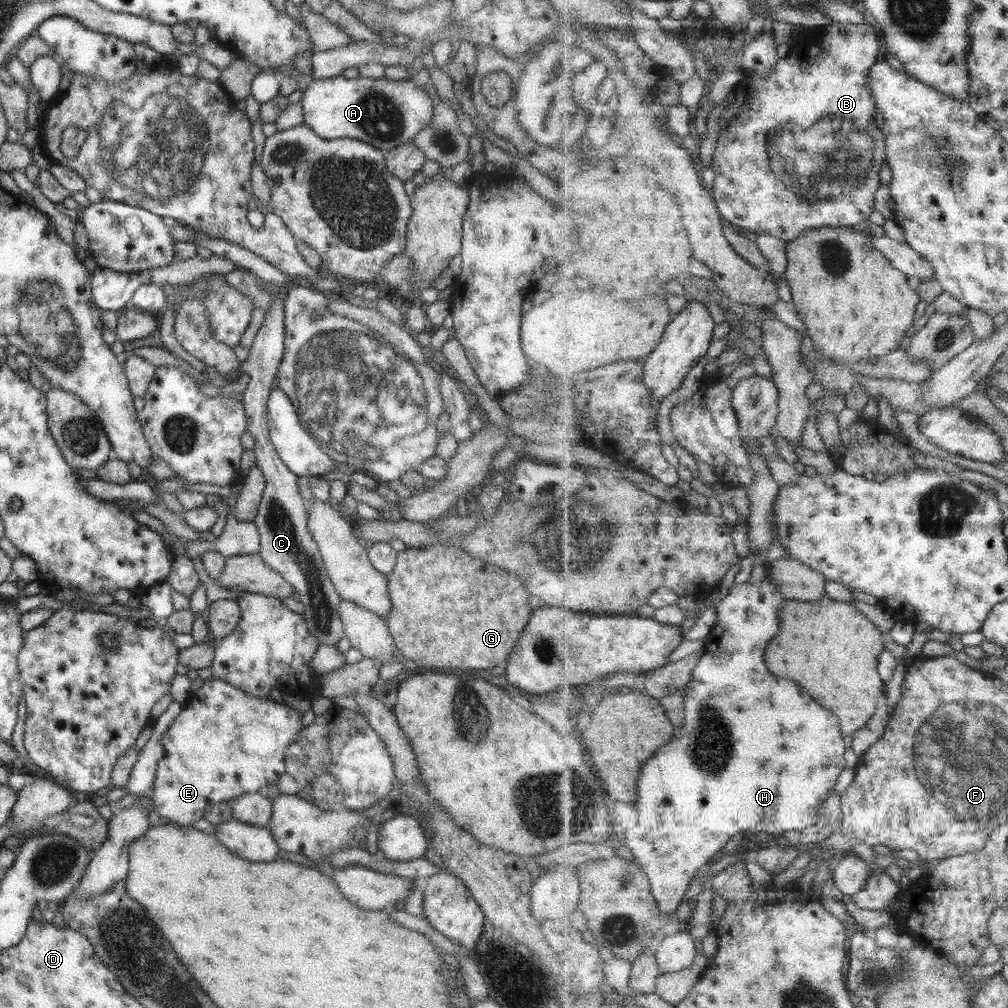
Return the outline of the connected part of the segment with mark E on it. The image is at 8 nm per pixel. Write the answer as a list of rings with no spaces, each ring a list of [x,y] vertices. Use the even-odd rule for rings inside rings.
[[[213,678],[205,680],[201,688],[192,691],[187,702],[182,705],[181,712],[171,721],[170,727],[159,737],[158,741],[161,745],[163,756],[160,758],[159,762],[157,762],[152,790],[149,792],[151,794],[150,800],[154,806],[153,811],[156,813],[156,816],[166,818],[170,824],[175,824],[177,827],[187,827],[193,824],[193,822],[197,822],[197,820],[202,817],[204,810],[211,804],[225,801],[231,803],[233,799],[242,794],[253,794],[256,793],[259,788],[267,786],[267,784],[276,784],[277,778],[286,772],[283,764],[284,751],[293,742],[296,734],[302,729],[301,716],[301,712],[291,709],[291,707],[280,701],[277,696],[271,699],[267,697],[256,697],[248,695],[245,691],[240,691],[238,688],[232,687],[230,684],[227,684],[227,682]]]

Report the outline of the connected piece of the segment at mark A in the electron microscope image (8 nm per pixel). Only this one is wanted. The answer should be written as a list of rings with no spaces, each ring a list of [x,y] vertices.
[[[337,76],[333,78],[311,81],[300,100],[303,110],[303,121],[301,124],[308,126],[315,136],[322,140],[354,139],[369,144],[381,154],[389,150],[407,144],[412,141],[413,136],[424,126],[431,122],[433,106],[431,105],[431,94],[425,89],[416,86],[412,80],[402,79],[387,81],[384,78],[369,79],[357,77],[347,80]]]

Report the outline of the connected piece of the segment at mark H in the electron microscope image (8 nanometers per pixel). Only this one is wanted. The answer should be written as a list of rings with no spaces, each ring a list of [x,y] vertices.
[[[768,571],[765,572],[763,580],[756,584],[735,583],[729,587],[726,596],[716,606],[717,625],[707,636],[706,650],[694,668],[691,682],[685,688],[685,724],[681,731],[675,731],[673,742],[660,748],[659,752],[652,756],[642,768],[638,782],[638,801],[635,804],[635,809],[639,812],[639,826],[637,826],[637,832],[627,832],[625,836],[627,836],[627,844],[631,846],[633,854],[641,862],[643,870],[649,874],[651,886],[655,886],[653,892],[655,892],[655,898],[661,902],[659,908],[662,912],[677,911],[685,892],[689,890],[687,886],[693,882],[695,872],[699,872],[699,868],[703,864],[707,864],[721,848],[725,848],[727,842],[736,838],[737,834],[741,834],[741,832],[766,832],[770,835],[781,836],[783,832],[789,832],[789,830],[809,830],[817,822],[822,804],[830,798],[831,791],[836,788],[838,778],[847,768],[847,749],[845,749],[847,746],[843,742],[844,734],[842,733],[842,725],[839,724],[841,722],[839,718],[833,712],[829,712],[829,709],[821,708],[809,696],[809,692],[803,690],[799,684],[795,684],[793,680],[777,678],[775,674],[771,674],[767,670],[767,664],[765,664],[766,648],[780,631],[781,618],[783,618],[782,608],[786,600],[786,596],[783,596],[783,593],[778,589],[778,584],[770,578]]]

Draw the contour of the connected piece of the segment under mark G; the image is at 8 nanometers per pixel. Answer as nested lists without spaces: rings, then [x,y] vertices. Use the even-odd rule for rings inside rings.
[[[433,544],[427,548],[421,549],[405,549],[402,552],[397,552],[395,566],[393,570],[386,575],[388,580],[388,595],[390,598],[389,616],[387,616],[386,627],[388,633],[393,639],[394,647],[406,660],[411,660],[417,667],[421,668],[438,668],[438,669],[454,669],[454,668],[468,668],[475,670],[485,670],[497,666],[499,662],[503,662],[508,657],[510,650],[513,648],[515,641],[525,624],[529,621],[533,606],[536,606],[529,593],[523,588],[521,581],[513,575],[508,575],[501,568],[487,561],[471,557],[469,554],[460,551],[458,548],[453,548],[447,544]]]

